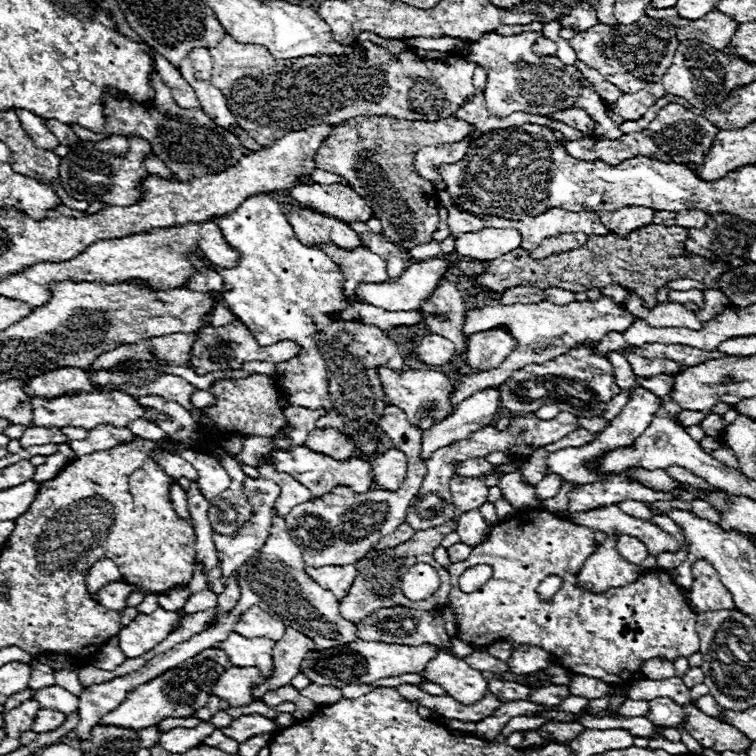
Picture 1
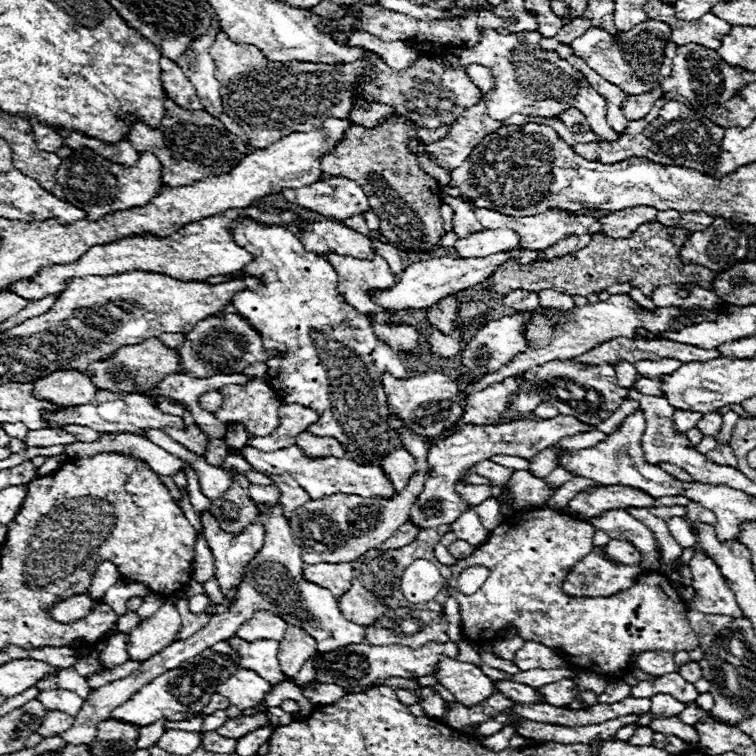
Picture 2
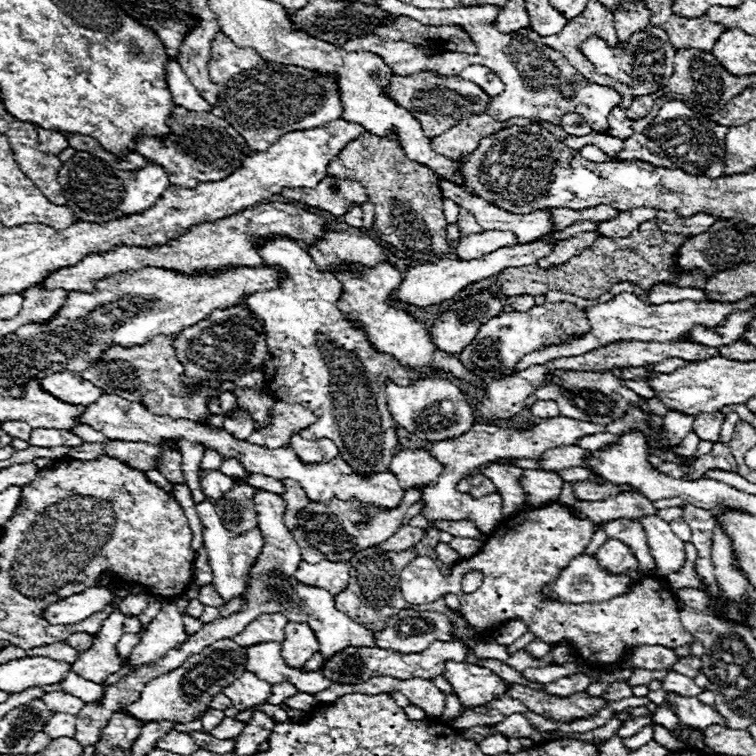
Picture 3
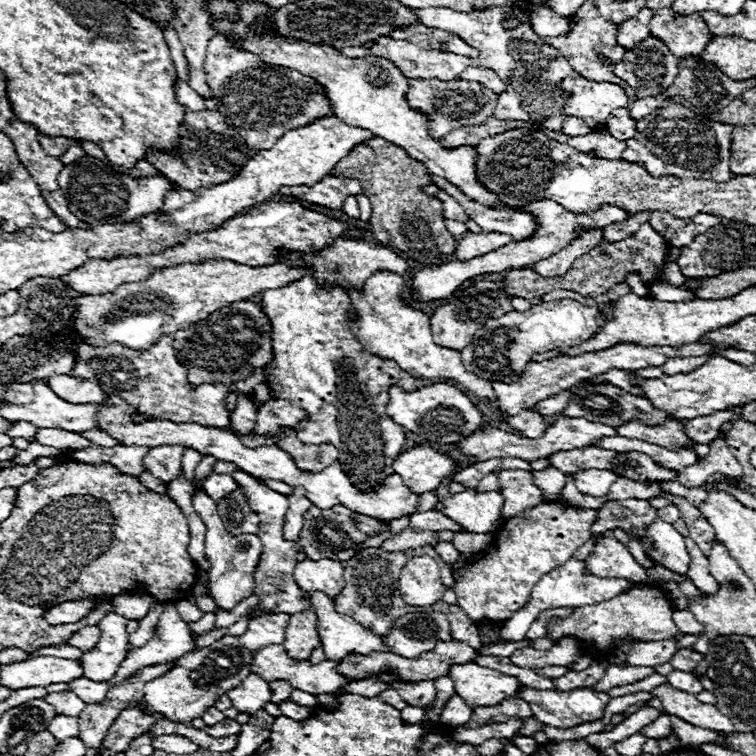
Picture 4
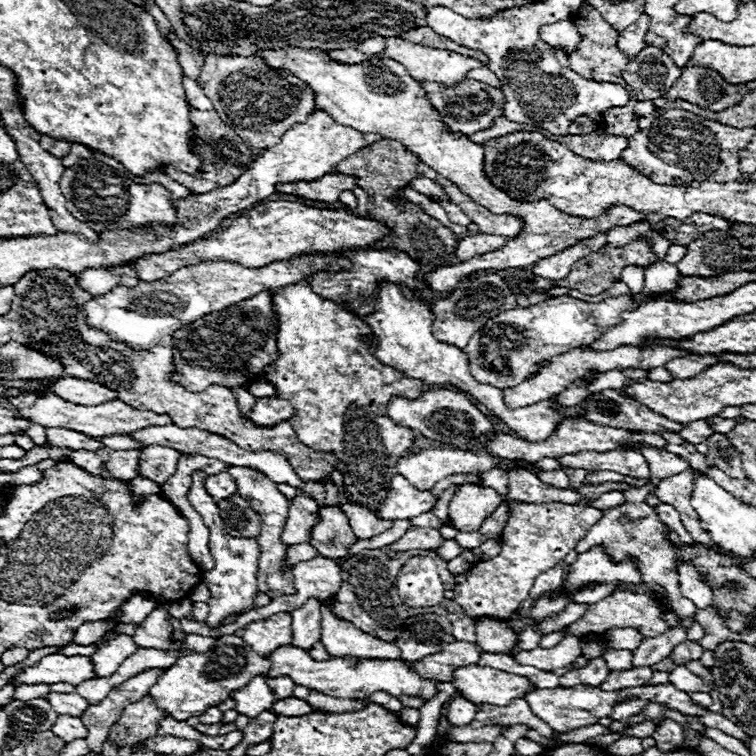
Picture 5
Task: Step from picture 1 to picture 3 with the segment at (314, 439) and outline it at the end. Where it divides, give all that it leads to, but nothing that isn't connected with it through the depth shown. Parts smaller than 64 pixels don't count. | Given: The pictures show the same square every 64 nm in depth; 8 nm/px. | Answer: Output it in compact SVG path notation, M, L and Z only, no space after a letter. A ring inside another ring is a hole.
M294 434L286 446L292 446L292 450L300 454L300 460L304 464L326 464L340 454L336 444L328 438L312 442L312 440L304 440L300 434Z

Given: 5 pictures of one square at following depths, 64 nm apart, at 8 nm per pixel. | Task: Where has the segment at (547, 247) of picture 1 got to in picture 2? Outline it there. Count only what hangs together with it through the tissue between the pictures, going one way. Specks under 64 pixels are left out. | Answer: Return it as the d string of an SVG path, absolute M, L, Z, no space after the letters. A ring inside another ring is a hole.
M572 236L572 238L564 238L560 242L556 242L554 246L546 248L544 254L540 256L540 260L554 260L554 258L564 258L564 256L570 256L570 254L576 254L578 250L586 248L590 244L592 236Z

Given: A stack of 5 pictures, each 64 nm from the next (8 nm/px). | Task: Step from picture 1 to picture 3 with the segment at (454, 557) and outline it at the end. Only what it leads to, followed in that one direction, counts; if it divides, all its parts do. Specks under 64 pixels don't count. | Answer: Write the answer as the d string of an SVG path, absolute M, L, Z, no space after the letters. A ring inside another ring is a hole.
M454 536L450 546L462 556L462 558L470 558L474 554L478 554L478 550L484 546L486 538L480 538L480 540L474 540L474 538L462 538L462 536Z

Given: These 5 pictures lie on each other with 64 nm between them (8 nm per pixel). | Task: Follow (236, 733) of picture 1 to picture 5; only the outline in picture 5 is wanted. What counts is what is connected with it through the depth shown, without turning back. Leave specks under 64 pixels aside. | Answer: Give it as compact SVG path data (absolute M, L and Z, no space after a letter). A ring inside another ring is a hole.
M218 722L218 726L202 726L202 724L196 724L194 728L200 734L208 734L208 736L220 736L220 734L228 734L228 730L236 730L234 724L222 724L222 722Z

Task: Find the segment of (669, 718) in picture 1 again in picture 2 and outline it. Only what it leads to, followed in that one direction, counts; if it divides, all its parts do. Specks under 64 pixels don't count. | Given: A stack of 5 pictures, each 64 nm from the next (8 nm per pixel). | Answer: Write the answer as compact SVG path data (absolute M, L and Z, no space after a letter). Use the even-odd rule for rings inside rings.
M670 694L652 696L652 714L654 716L678 716L680 712L682 712L682 702L672 698Z

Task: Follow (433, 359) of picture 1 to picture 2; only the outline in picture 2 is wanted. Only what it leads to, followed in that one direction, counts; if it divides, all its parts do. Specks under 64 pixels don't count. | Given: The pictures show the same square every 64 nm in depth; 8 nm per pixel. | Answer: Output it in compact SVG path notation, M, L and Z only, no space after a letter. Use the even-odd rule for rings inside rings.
M434 330L428 336L428 346L434 356L440 358L452 358L462 352L464 346L464 332L454 332L454 334L442 334L440 330Z

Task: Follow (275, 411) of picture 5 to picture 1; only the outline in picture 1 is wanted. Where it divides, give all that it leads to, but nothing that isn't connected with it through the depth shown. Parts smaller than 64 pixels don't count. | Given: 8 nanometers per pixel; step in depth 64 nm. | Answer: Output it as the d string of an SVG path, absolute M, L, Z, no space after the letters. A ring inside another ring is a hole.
M286 406L282 410L286 424L292 428L284 438L274 440L274 450L282 450L286 446L298 446L306 442L308 432L316 428L316 420L324 416L324 410L308 410L302 406Z

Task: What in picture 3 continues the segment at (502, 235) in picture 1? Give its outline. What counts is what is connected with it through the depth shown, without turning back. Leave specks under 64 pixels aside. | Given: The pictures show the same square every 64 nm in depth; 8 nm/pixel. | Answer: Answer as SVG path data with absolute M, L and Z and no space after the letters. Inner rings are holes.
M490 230L490 232L480 232L480 234L470 234L458 240L456 244L456 256L460 260L472 260L480 258L484 254L490 254L498 248L516 244L516 236L502 232L502 230Z

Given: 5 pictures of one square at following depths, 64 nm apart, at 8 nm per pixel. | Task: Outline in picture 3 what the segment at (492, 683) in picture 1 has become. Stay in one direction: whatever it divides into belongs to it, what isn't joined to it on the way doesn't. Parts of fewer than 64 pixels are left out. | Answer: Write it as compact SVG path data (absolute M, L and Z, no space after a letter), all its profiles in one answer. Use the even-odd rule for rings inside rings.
M512 684L508 690L508 696L520 698L520 702L524 702L532 712L540 716L544 714L544 718L556 720L556 722L574 722L578 718L596 716L600 708L606 704L606 698L588 696L586 692L572 694L568 698L558 698L544 690L532 690L520 684Z

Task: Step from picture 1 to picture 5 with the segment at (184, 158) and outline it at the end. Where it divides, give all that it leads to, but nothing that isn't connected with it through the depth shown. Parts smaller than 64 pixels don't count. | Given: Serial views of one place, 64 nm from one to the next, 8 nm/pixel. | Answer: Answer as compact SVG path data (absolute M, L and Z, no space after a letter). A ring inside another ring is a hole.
M192 108L190 114L192 114L192 122L196 126L194 128L194 134L196 134L196 140L198 140L196 152L204 158L204 174L202 176L192 176L192 174L178 172L178 170L170 168L170 166L164 172L168 176L172 176L176 182L180 182L182 186L188 186L188 190L192 190L194 194L204 194L208 190L216 190L218 186L230 186L248 168L248 164L252 162L252 158L254 158L252 150L244 144L244 140L234 130L230 130L220 120L220 116L214 110L202 112L202 110Z

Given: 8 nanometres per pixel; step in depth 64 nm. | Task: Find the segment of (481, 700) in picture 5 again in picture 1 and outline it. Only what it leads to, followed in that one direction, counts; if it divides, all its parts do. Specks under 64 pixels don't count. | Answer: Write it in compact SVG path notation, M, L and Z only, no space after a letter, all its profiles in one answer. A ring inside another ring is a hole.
M442 650L428 664L424 676L430 682L440 684L448 692L448 696L456 698L456 702L464 702L466 706L478 702L480 698L484 698L484 694L488 694L488 680L482 676L482 672Z

